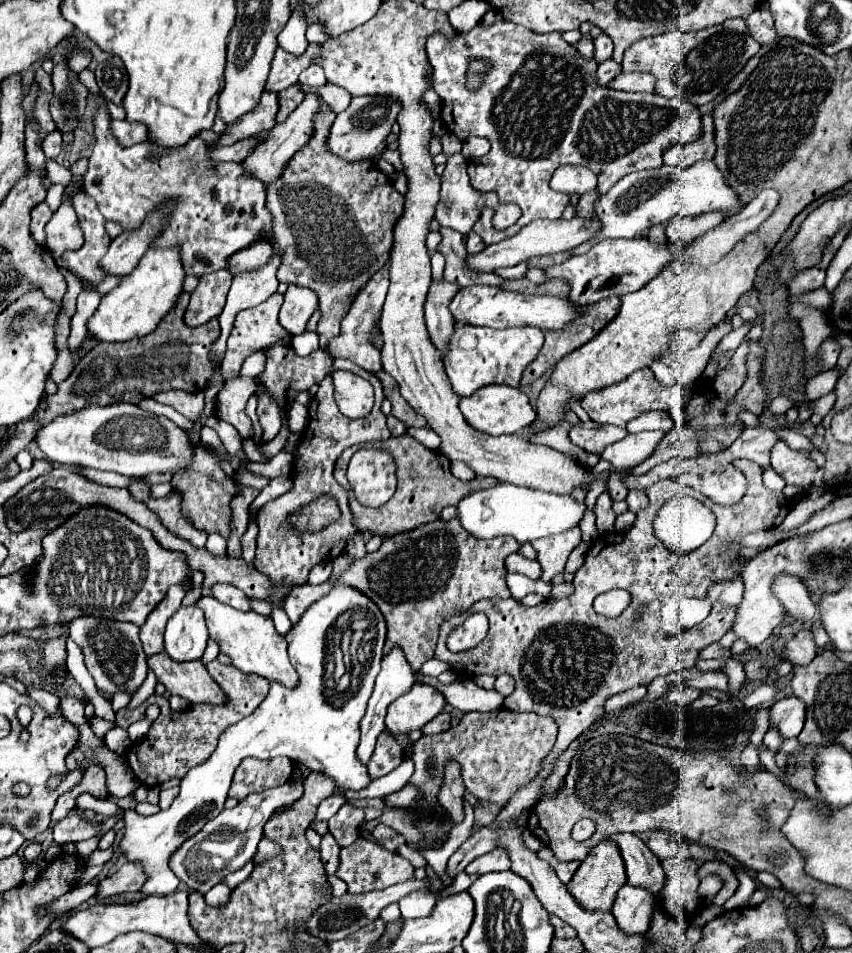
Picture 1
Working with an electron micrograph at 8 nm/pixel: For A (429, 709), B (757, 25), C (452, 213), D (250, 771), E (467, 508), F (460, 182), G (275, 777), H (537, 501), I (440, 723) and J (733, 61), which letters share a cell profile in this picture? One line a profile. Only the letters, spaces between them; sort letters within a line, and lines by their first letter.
A
B
C F
D G
E H
I
J

